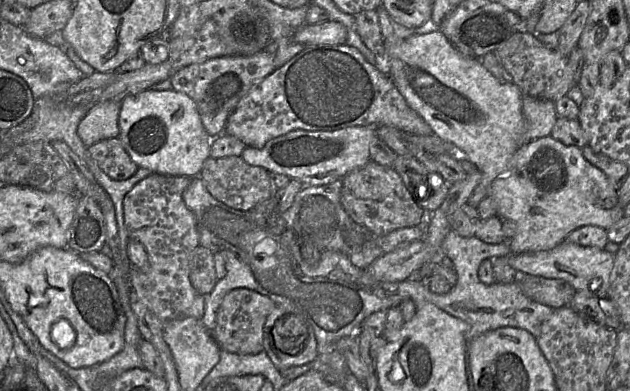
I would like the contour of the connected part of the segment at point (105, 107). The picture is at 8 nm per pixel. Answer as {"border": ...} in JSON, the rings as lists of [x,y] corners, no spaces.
{"border":[[[104,101],[94,104],[79,123],[77,133],[88,148],[109,138],[119,137],[121,102]]]}

